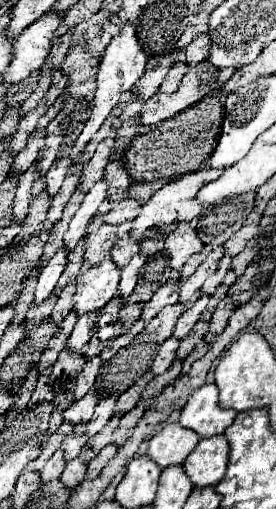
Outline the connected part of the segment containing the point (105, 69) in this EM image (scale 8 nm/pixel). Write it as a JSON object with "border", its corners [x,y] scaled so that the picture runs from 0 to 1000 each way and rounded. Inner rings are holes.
{"border":[[[460,45],[438,65],[424,73],[402,77],[402,84],[388,88],[380,104],[373,104],[373,116],[366,116],[366,128],[359,128],[359,143],[351,143],[351,175],[344,175],[344,194],[337,194],[337,214],[330,214],[330,230],[315,234],[308,242],[308,253],[293,257],[286,273],[272,277],[272,285],[257,289],[257,305],[250,308],[286,308],[293,297],[308,293],[308,285],[330,277],[330,269],[351,261],[351,253],[366,250],[366,242],[395,230],[402,214],[417,210],[417,202],[431,198],[431,191],[467,179],[496,155],[518,147],[525,139],[525,128],[533,128],[533,108],[518,104],[504,81],[496,81],[496,69],[489,69],[489,49],[482,45]]]}

